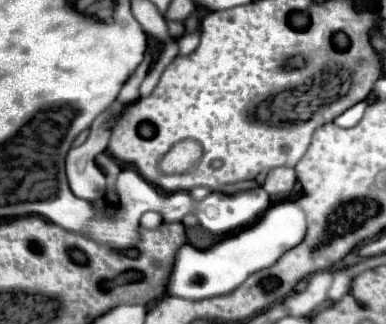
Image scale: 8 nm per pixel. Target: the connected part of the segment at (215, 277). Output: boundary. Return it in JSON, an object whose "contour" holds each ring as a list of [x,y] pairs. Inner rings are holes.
{"contour":[[[293,202],[275,204],[261,216],[257,224],[223,238],[221,242],[217,242],[207,250],[197,250],[189,244],[183,244],[175,254],[171,276],[167,278],[165,290],[171,296],[187,300],[203,300],[233,292],[239,284],[245,282],[249,274],[273,266],[283,252],[297,246],[303,240],[305,230],[307,230],[305,214],[297,204]]]}

